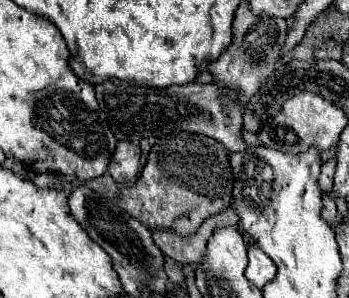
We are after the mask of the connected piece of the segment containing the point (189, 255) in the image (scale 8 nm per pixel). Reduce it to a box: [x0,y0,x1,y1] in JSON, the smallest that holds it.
[151,208,237,264]

